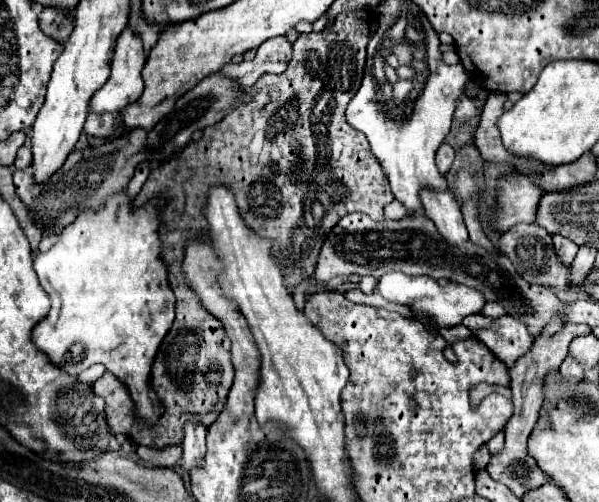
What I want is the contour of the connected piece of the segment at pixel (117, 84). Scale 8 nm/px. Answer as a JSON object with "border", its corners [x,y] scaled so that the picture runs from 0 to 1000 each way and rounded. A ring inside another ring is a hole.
{"border":[[[212,54],[202,74],[195,78],[192,90],[192,110],[189,110],[189,125],[185,125],[185,153],[182,161],[152,193],[149,205],[149,225],[159,229],[175,229],[175,225],[202,225],[212,209],[225,205],[235,185],[239,185],[239,157],[235,157],[235,137],[242,125],[242,106],[239,106],[239,90],[235,78]]]}

